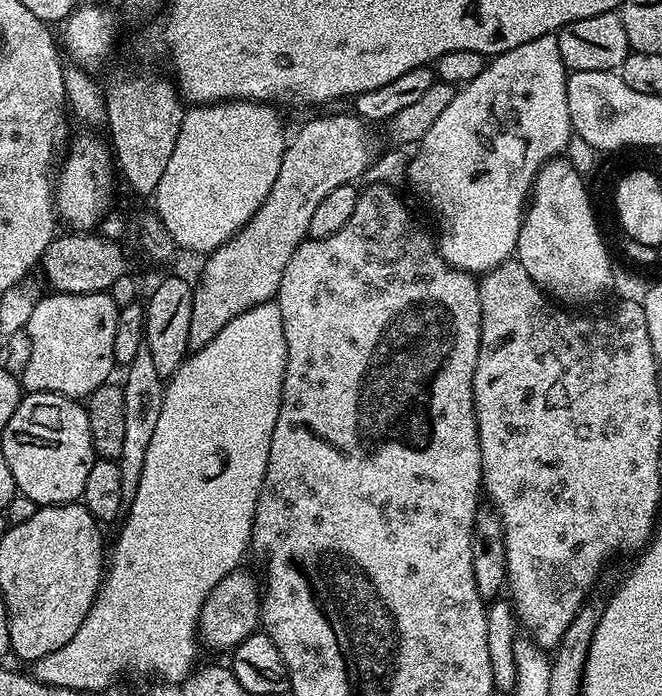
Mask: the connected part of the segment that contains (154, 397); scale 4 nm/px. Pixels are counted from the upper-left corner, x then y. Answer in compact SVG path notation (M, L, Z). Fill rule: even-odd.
M147 344L138 346L138 354L134 354L134 362L126 365L128 372L122 379L126 407L122 415L126 418L126 435L122 438L122 454L119 458L122 474L122 498L131 502L138 490L138 478L142 476L142 462L146 462L146 449L150 446L150 438L158 426L158 417L162 414L162 398L166 394L166 380L154 370L154 362L150 359Z

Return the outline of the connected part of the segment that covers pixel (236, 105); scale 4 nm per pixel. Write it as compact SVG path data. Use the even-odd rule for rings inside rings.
M219 101L195 105L185 111L174 151L154 193L155 213L177 247L182 246L201 256L209 255L236 235L260 208L281 169L282 154L288 141L272 108L275 107L257 101Z

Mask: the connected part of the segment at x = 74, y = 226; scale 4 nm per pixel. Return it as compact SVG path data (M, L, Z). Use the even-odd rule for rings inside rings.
M80 136L68 148L64 165L54 176L54 211L72 230L92 230L96 223L108 215L112 204L112 191L116 188L117 173L114 171L114 156L109 145L96 136ZM104 142L104 144L103 144ZM106 215L106 216L104 216ZM100 220L100 221L99 221Z

